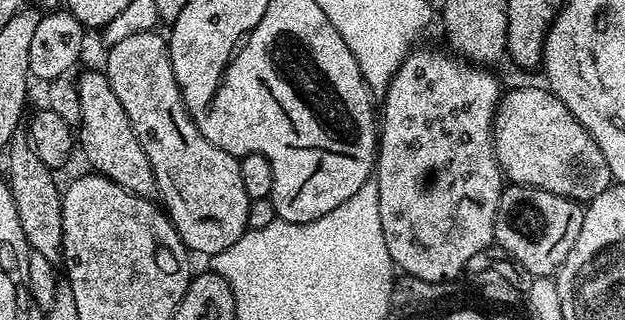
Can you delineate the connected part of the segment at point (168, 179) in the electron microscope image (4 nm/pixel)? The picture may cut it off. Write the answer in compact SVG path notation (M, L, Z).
M156 30L135 33L135 37L127 37L119 41L119 45L108 48L109 55L103 70L111 81L111 89L115 89L115 97L119 97L119 105L123 105L123 113L127 113L131 121L131 129L135 129L135 137L139 137L143 145L143 153L147 153L147 161L151 161L157 182L157 195L165 214L173 220L173 228L190 252L197 254L198 251L201 255L212 257L235 245L235 241L239 241L239 237L245 234L251 201L239 177L238 156L229 155L220 145L207 141L207 137L203 137L203 133L199 133L194 125L171 69L166 36L157 34Z

